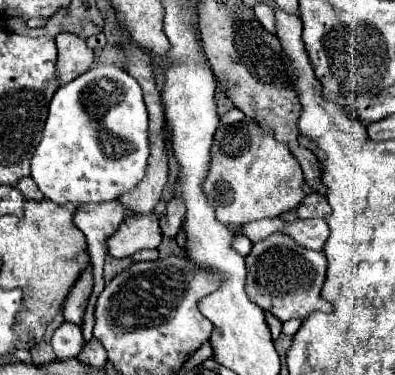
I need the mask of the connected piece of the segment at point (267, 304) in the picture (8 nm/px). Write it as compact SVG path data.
M274 233L252 245L252 251L246 257L246 269L246 291L250 299L264 311L276 315L280 321L306 319L312 311L332 311L332 303L320 295L326 277L326 257L322 251L306 251L288 235Z

